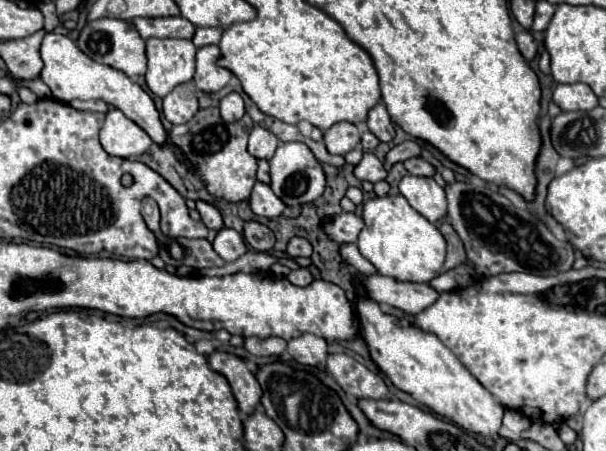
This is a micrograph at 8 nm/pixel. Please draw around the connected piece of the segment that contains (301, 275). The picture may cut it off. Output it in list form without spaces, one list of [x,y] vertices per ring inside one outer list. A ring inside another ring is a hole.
[[[297,268],[297,270],[293,270],[289,276],[287,276],[287,280],[291,282],[291,284],[295,284],[295,286],[309,286],[311,282],[313,282],[313,276],[311,276],[311,272],[307,270],[307,268]]]

